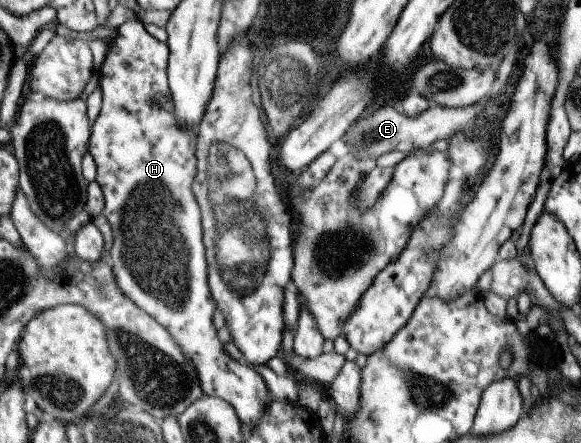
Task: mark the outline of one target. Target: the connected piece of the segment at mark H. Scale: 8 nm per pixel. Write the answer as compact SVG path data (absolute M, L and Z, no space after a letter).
M131 19L127 23L123 23L119 27L119 35L117 39L109 43L106 58L103 65L100 67L99 83L103 91L103 110L99 118L92 125L92 140L88 147L89 152L93 155L97 163L98 175L96 182L99 183L104 192L106 205L104 215L111 225L113 225L113 248L110 250L110 255L113 261L114 274L120 289L124 291L125 295L129 297L137 306L140 306L146 313L155 317L157 321L169 329L169 333L173 335L181 343L181 349L184 354L187 354L189 361L193 361L193 365L197 367L197 373L200 374L200 386L206 396L216 396L223 398L225 402L232 405L232 409L239 417L240 425L254 426L260 423L259 415L264 417L263 407L267 409L267 396L269 391L263 385L261 377L249 367L243 365L239 361L235 361L221 349L221 341L217 339L215 327L211 323L213 319L213 311L215 311L215 303L209 295L209 287L207 287L207 277L205 277L205 257L203 257L203 243L201 243L201 209L200 203L197 202L196 194L194 193L194 185L198 173L198 158L195 157L197 153L197 132L189 127L183 127L175 115L175 103L171 97L171 89L168 79L168 69L170 59L170 48L168 43L163 43L159 39L155 39L153 35L149 34L146 25L137 19Z

